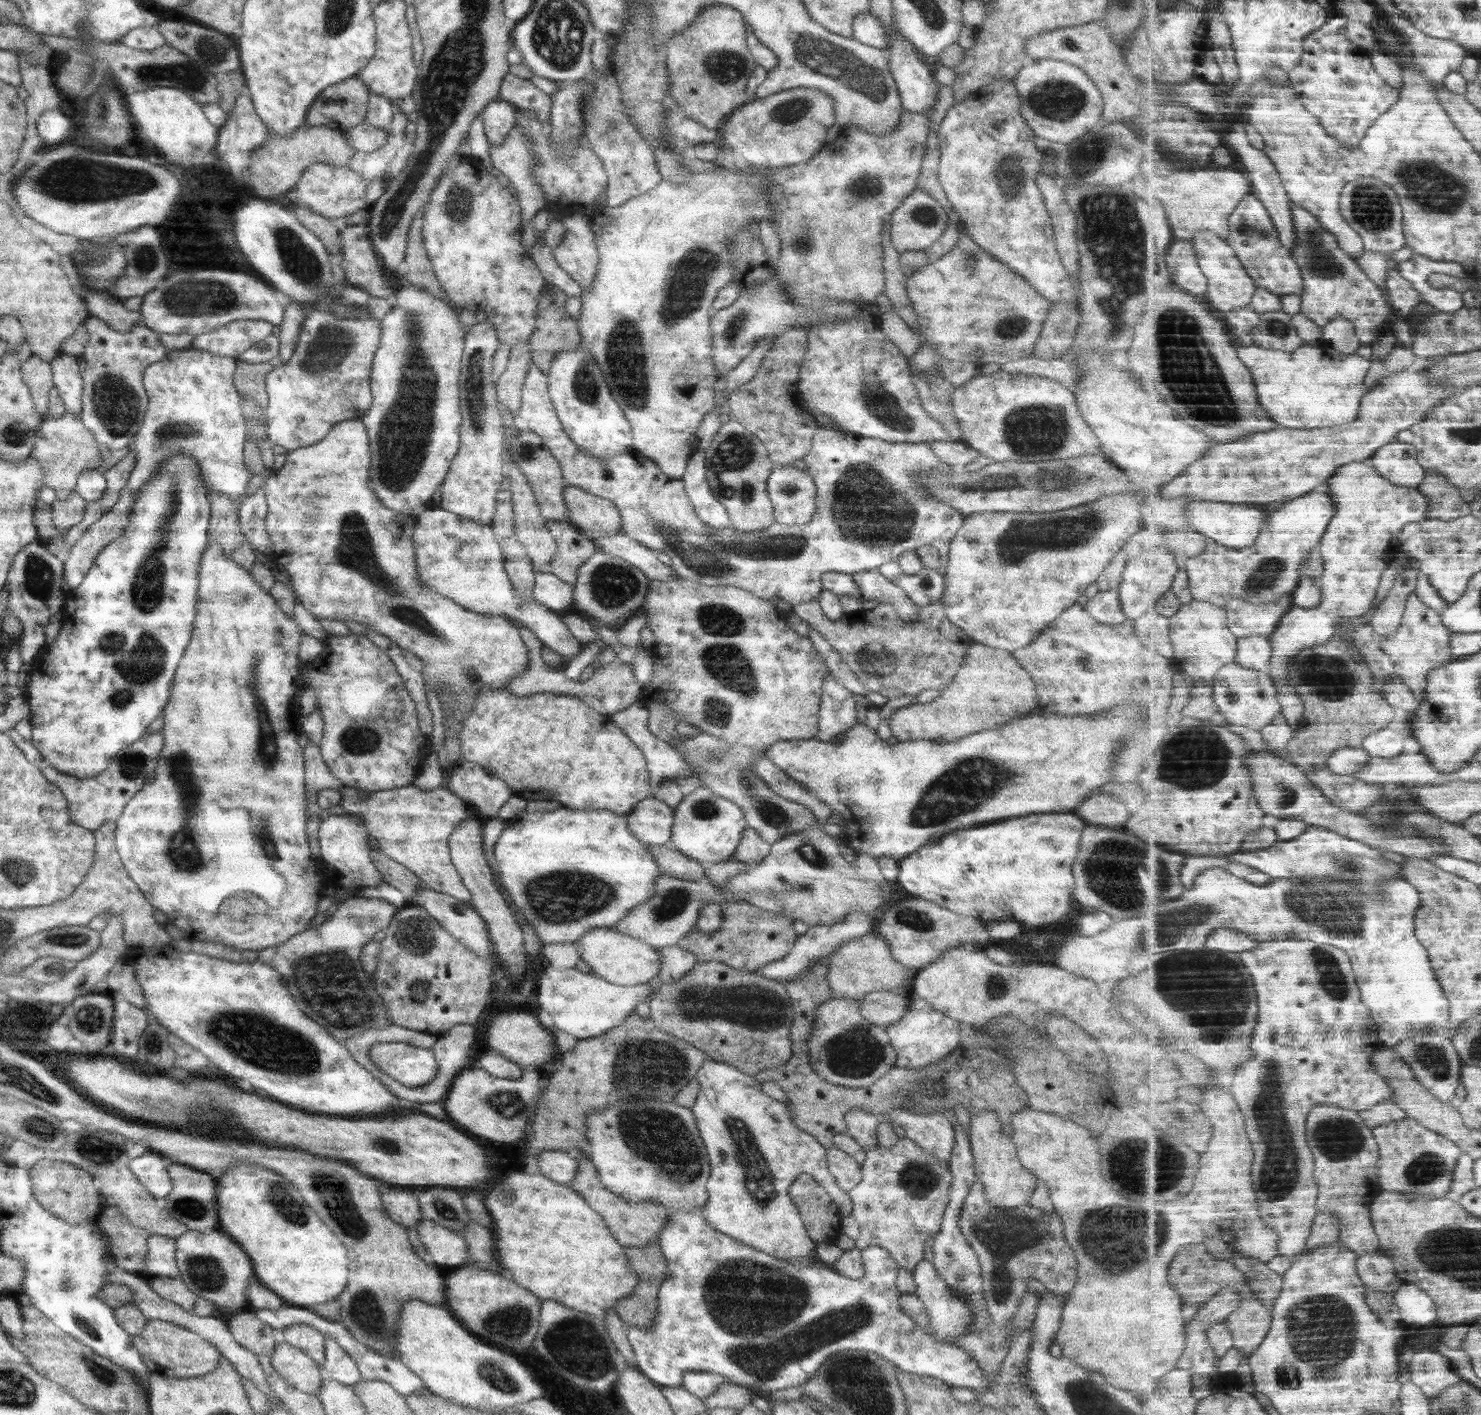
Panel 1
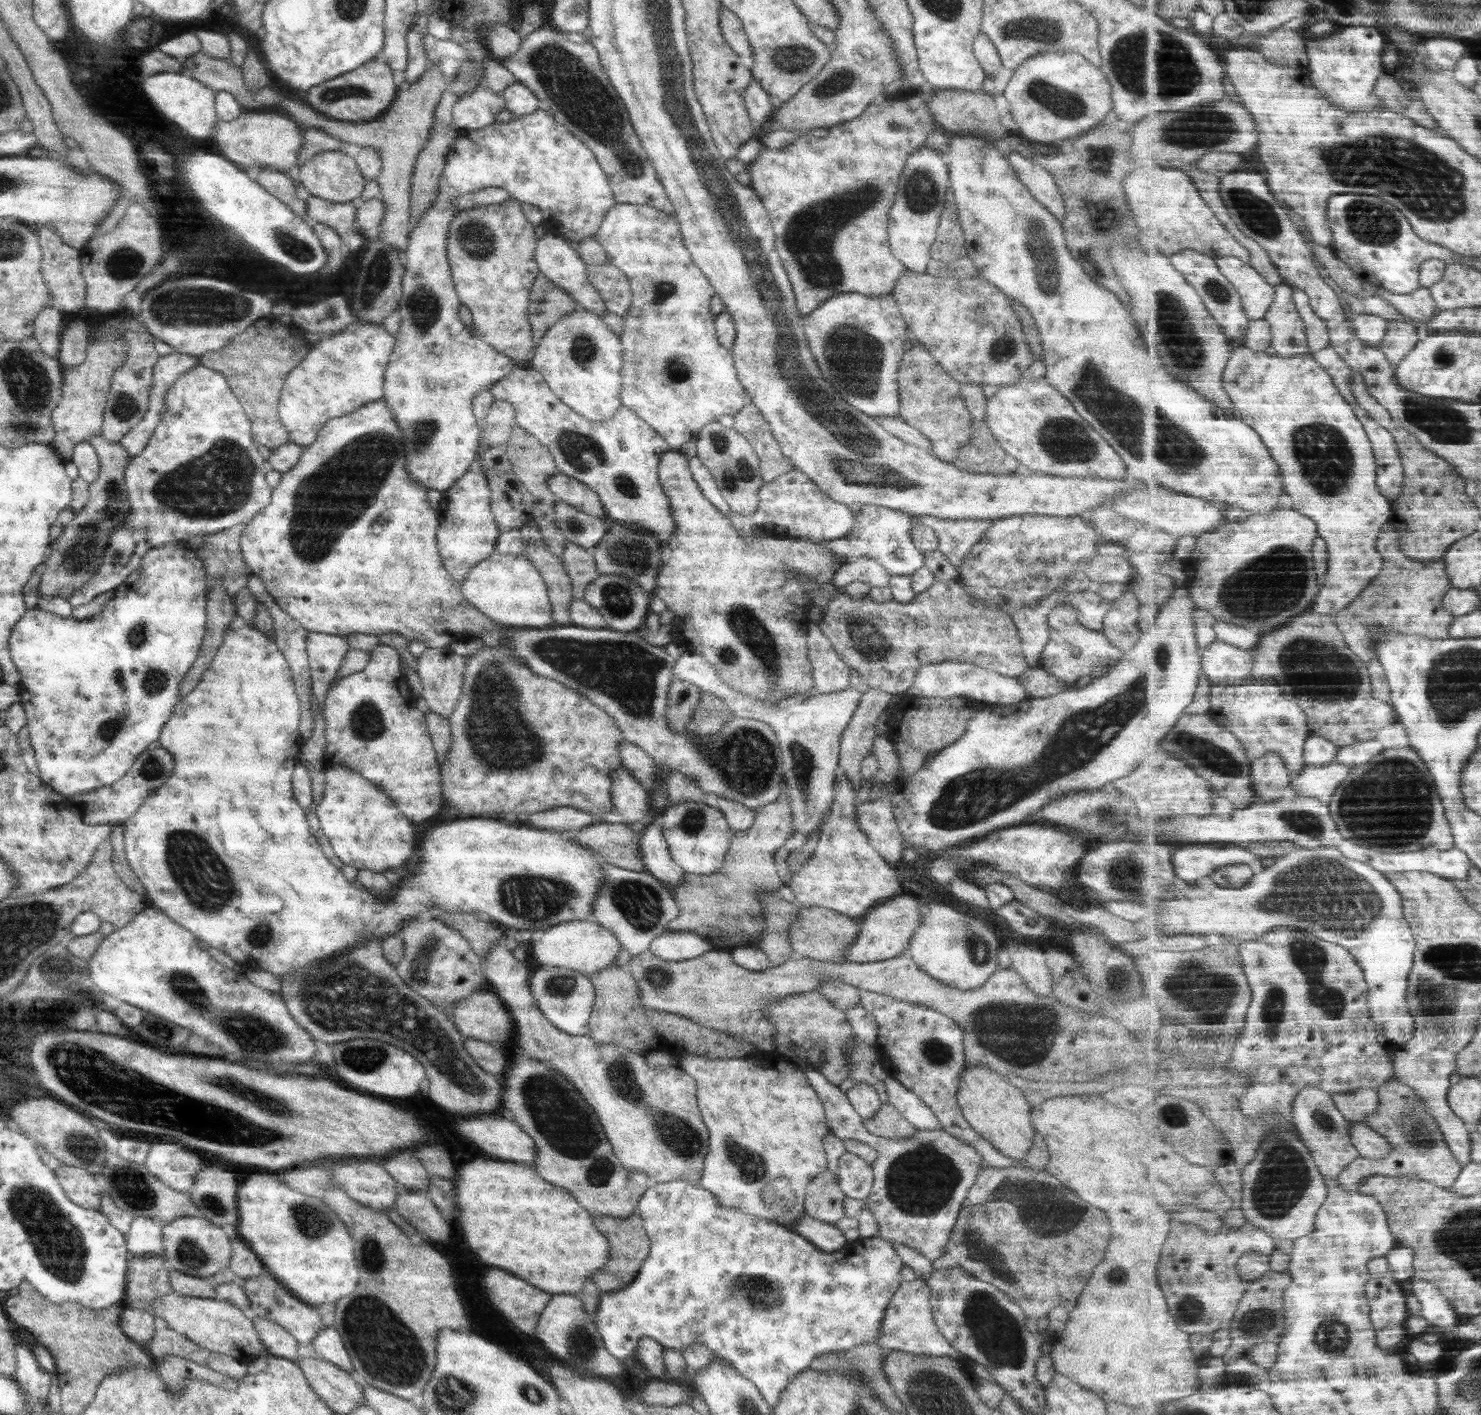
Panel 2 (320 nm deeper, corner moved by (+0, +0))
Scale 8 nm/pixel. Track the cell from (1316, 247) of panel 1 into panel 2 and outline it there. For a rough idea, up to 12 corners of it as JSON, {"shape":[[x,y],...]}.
{"shape":[[1297,286],[1297,307],[1307,324],[1311,354],[1332,345],[1331,328]]}

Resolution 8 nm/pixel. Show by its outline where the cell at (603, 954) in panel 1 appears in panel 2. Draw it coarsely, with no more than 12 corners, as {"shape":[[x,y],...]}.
{"shape":[[593,920],[555,924],[532,940],[542,967],[588,975],[621,942]]}

